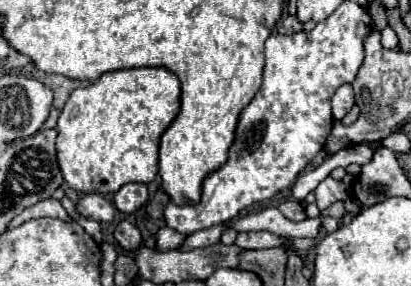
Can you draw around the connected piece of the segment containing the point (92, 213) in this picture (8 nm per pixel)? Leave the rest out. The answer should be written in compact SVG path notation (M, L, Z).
M99 193L83 195L83 199L77 203L77 211L83 217L95 219L95 221L111 221L113 215L115 215L113 205L103 195L99 195Z

